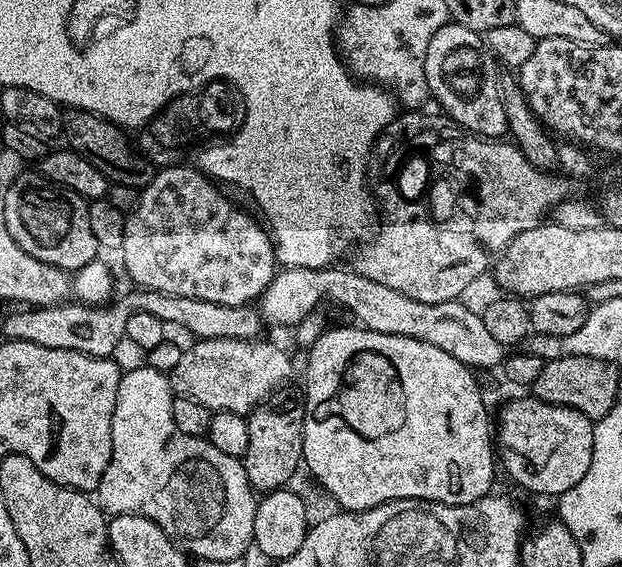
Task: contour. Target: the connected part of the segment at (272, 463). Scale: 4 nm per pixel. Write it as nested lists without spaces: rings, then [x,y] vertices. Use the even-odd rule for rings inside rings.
[[[256,406],[246,415],[249,428],[249,448],[241,461],[249,476],[249,484],[257,492],[282,490],[303,461],[303,408],[295,406]]]

